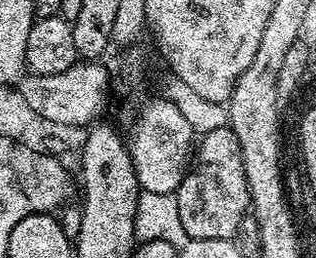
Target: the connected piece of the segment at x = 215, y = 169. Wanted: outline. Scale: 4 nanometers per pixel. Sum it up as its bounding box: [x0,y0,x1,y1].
[173,126,251,240]

